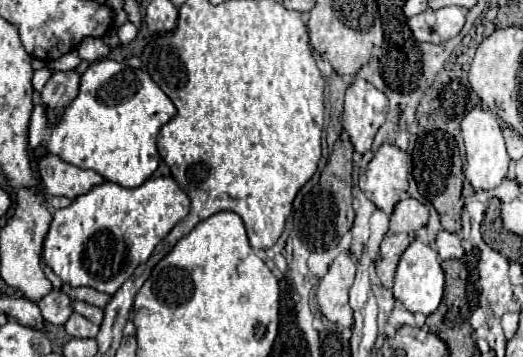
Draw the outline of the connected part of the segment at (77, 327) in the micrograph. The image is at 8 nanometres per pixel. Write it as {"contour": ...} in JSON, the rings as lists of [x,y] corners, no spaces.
{"contour":[[[72,313],[64,327],[70,337],[96,337],[98,335],[98,325],[94,325],[92,321],[88,321],[86,317],[78,313]]]}

